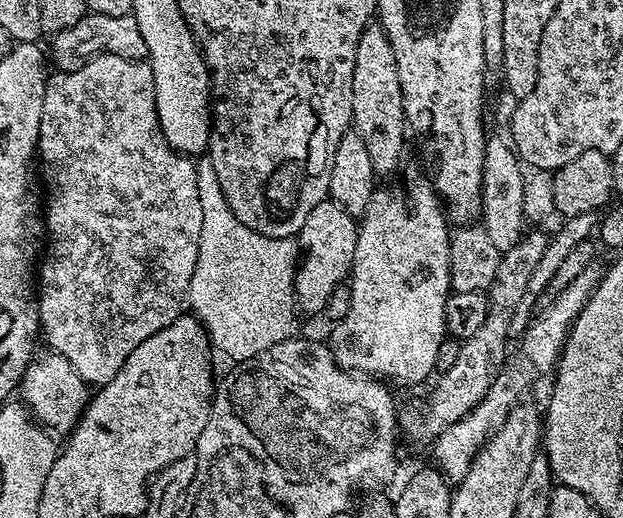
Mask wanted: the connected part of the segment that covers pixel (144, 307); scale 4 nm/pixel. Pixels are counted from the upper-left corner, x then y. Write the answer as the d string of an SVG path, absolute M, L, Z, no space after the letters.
M109 52L95 56L93 60L88 60L81 68L73 72L53 71L46 82L46 94L42 98L42 122L38 130L38 142L36 143L36 151L38 153L38 172L40 164L40 172L44 175L44 188L48 191L48 204L43 209L42 215L46 225L46 247L42 252L42 259L38 264L38 303L40 306L40 326L42 336L48 339L47 347L53 352L57 352L62 358L66 358L66 362L70 362L70 366L74 366L74 370L78 370L78 374L89 386L103 386L110 382L110 378L114 378L114 374L118 374L118 370L122 370L122 362L126 362L126 358L130 358L130 354L134 350L134 346L142 346L142 342L146 342L146 338L150 338L154 334L158 334L158 330L162 330L166 326L170 326L170 322L174 322L182 314L188 298L188 287L190 286L190 278L194 278L194 266L198 262L198 242L202 238L202 201L198 199L198 178L196 177L196 164L193 163L187 155L175 152L170 147L158 122L158 110L156 109L156 91L154 90L154 74L152 73L151 63L144 60L127 60L126 58L118 58Z

